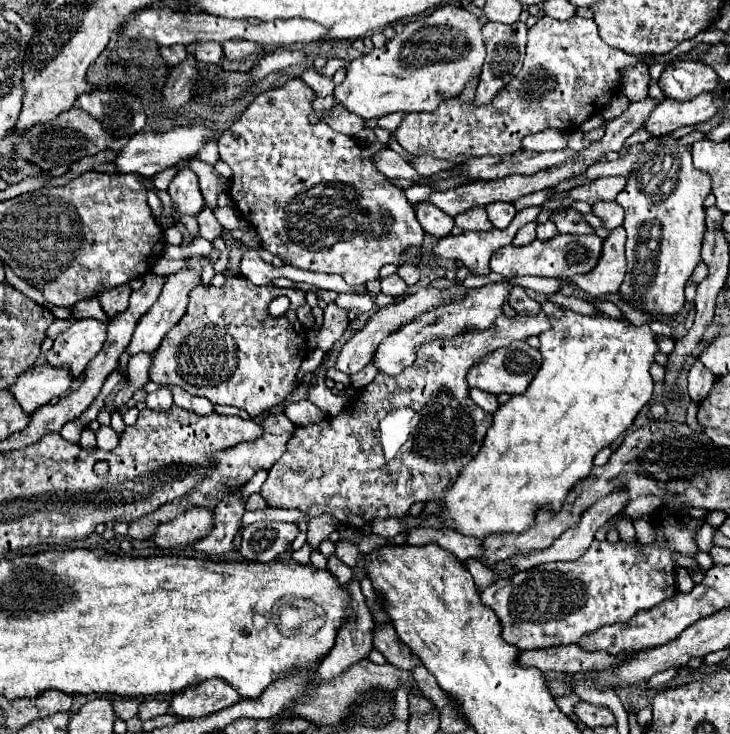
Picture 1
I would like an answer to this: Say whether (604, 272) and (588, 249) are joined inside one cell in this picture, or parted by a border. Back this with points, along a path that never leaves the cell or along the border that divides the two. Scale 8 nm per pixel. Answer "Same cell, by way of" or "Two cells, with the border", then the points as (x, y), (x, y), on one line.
Two cells, with the border (564, 280), (575, 275), (591, 273), (596, 264), (599, 263), (604, 240)

